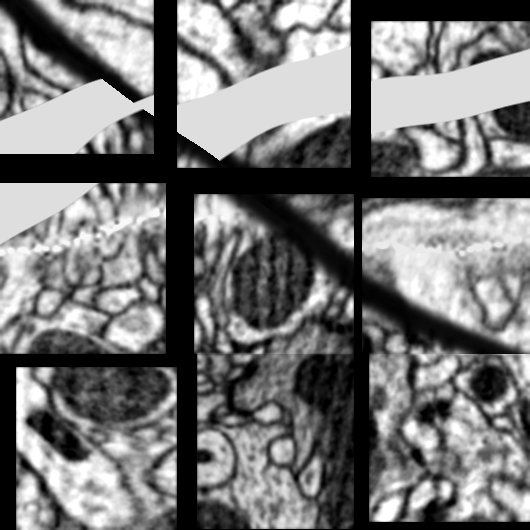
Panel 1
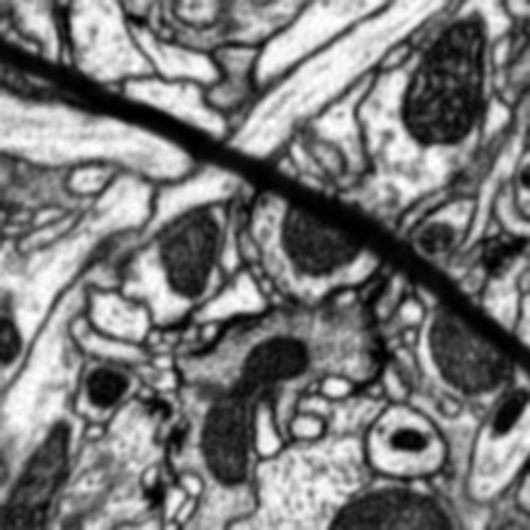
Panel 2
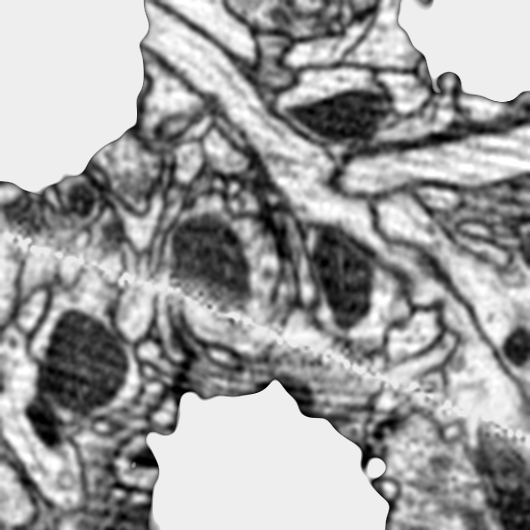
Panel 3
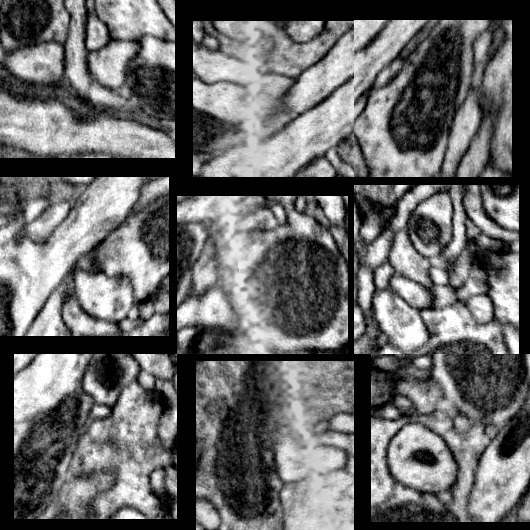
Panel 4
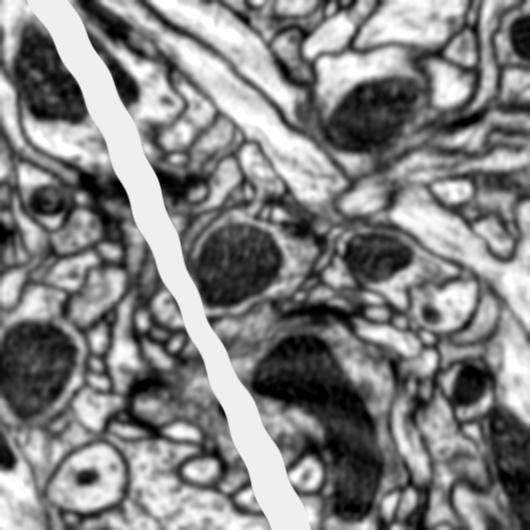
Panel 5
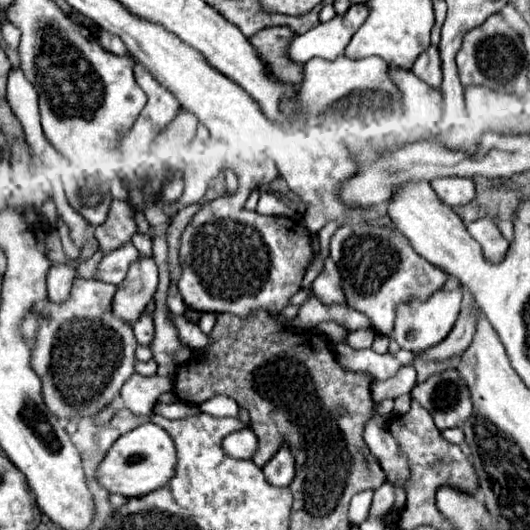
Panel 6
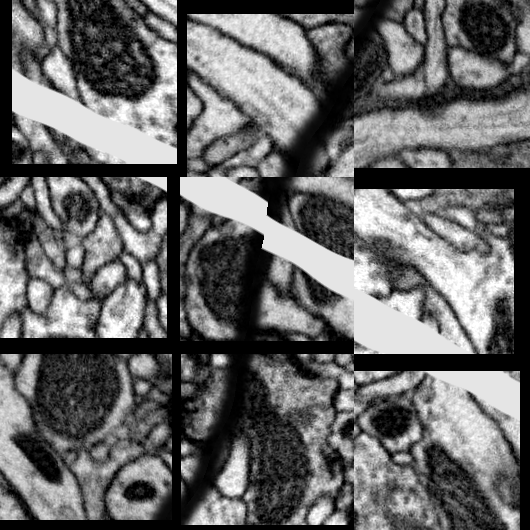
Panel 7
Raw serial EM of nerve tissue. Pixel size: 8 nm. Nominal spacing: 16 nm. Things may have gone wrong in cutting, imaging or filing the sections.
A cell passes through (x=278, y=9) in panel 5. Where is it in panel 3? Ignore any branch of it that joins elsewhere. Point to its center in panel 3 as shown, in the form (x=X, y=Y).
(x=304, y=1)

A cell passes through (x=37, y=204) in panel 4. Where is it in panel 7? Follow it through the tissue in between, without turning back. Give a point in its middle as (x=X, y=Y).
(x=462, y=216)

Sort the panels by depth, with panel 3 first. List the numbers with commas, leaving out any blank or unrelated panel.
3, 2, 7, 4, 1, 6, 5

